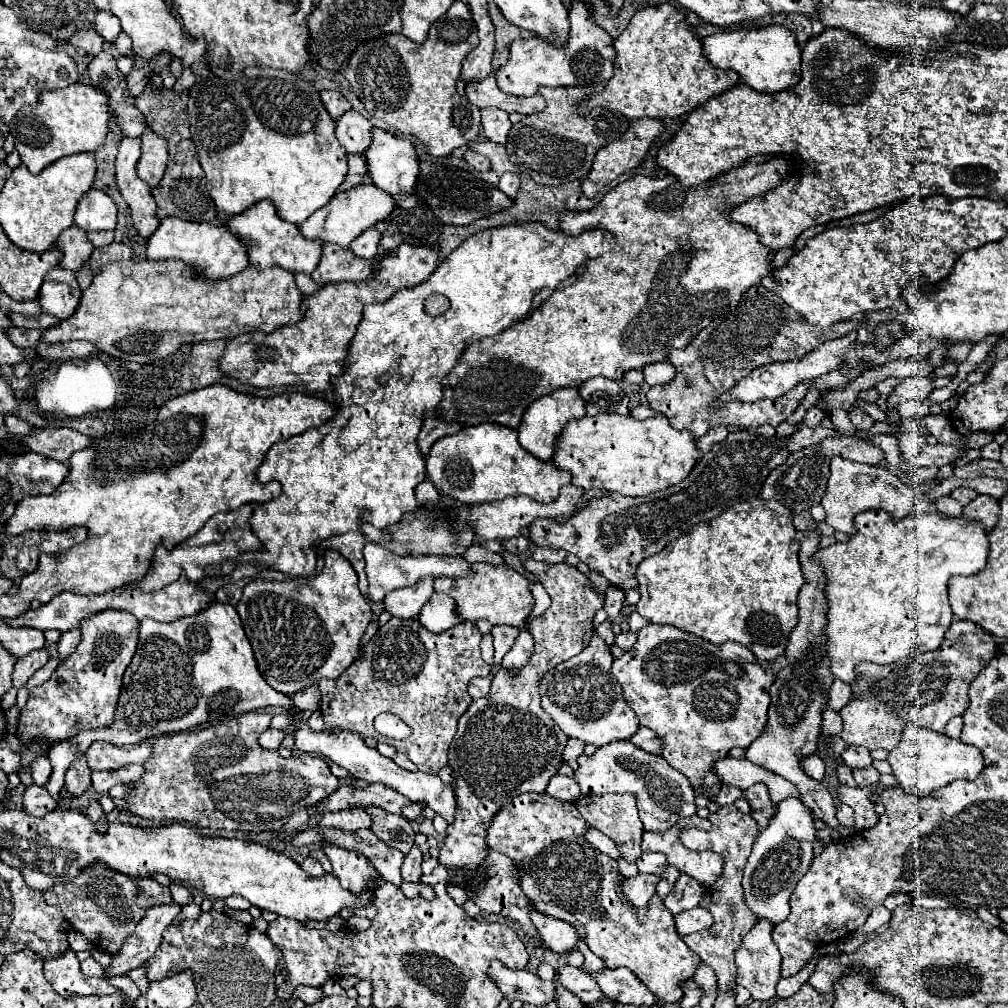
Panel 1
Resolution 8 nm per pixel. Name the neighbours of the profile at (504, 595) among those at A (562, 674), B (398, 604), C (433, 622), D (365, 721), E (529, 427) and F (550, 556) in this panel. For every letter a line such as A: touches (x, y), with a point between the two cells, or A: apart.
A: apart
B: touches (432, 586)
C: touches (453, 601)
D: touches (468, 621)
E: apart
F: apart

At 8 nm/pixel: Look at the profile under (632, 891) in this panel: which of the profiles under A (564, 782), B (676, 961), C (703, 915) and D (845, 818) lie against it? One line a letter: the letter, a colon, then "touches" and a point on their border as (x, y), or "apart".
A: apart
B: touches (628, 901)
C: apart
D: apart

